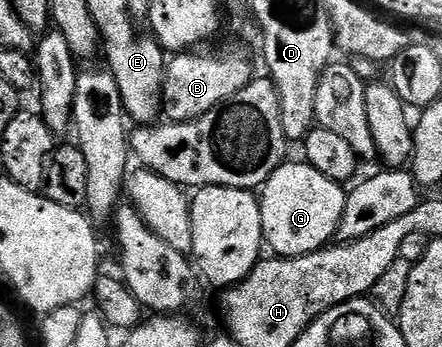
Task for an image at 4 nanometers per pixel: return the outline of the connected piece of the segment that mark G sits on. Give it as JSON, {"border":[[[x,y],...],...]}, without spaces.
{"border":[[[284,163],[261,187],[259,206],[263,239],[275,257],[300,257],[330,246],[336,240],[347,203],[348,190],[340,182],[321,175],[309,163]]]}

